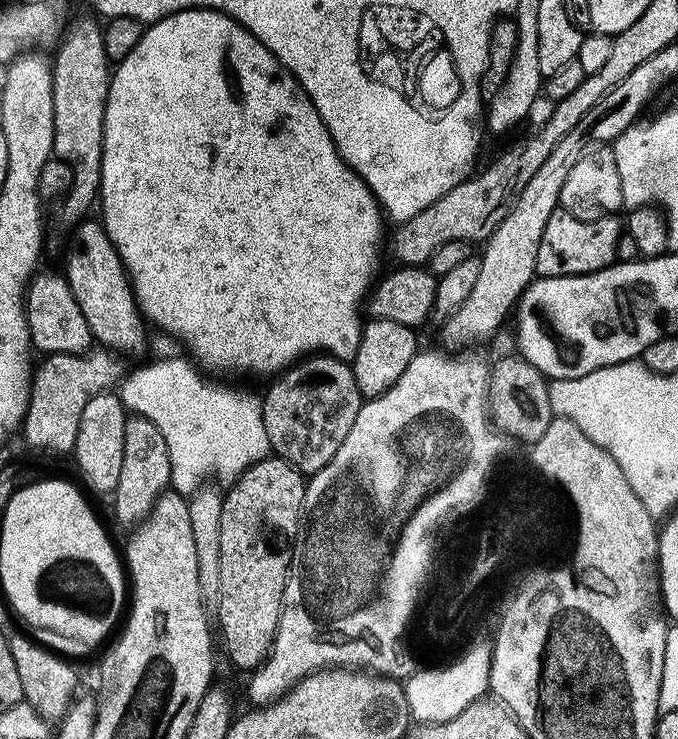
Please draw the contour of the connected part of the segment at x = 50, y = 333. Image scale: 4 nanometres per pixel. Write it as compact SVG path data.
M37 271L28 285L25 296L27 306L28 332L31 334L31 345L42 354L74 353L80 355L93 345L93 338L86 318L74 299L67 280L61 273Z

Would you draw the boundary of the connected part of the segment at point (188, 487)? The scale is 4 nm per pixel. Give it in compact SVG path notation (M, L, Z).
M188 358L156 360L133 372L131 369L118 385L119 398L127 411L158 426L162 438L166 438L171 487L185 498L205 487L207 476L235 481L250 466L268 459L272 452L270 438L266 438L266 422L262 422L261 397L215 384L203 374Z

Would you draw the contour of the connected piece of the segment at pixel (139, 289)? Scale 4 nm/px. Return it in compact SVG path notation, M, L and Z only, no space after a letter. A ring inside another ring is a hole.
M187 8L163 16L145 27L138 46L115 65L108 82L104 115L99 206L99 219L124 263L141 313L162 331L177 336L192 351L191 359L205 369L257 372L260 376L271 377L313 354L337 356L345 362L354 360L362 329L360 312L362 316L366 297L377 275L376 239L380 236L382 210L363 178L338 154L334 138L330 138L330 130L326 130L326 122L322 122L318 110L314 110L314 102L310 102L306 90L284 69L271 50L225 12L215 12L213 8Z

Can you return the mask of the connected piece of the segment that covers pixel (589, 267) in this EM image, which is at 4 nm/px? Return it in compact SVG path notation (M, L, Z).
M557 207L550 218L546 218L542 242L538 242L536 276L585 276L617 263L616 251L620 248L620 236L622 240L622 224L616 219L615 215L605 214L584 220Z

